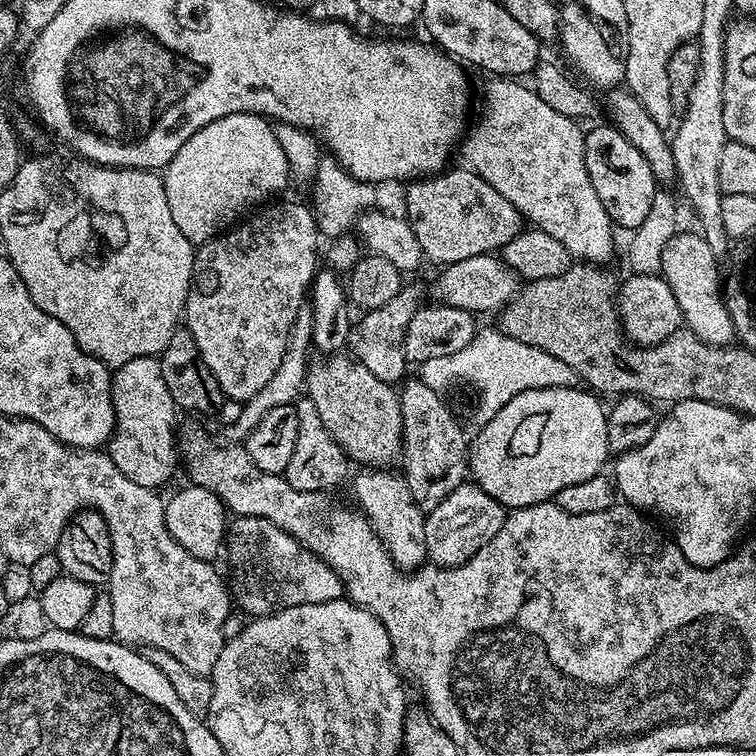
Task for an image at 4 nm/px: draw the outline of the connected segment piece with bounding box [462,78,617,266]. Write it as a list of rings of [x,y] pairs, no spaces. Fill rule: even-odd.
[[[492,78],[489,81],[488,89],[484,92],[488,109],[477,122],[476,129],[473,132],[471,129],[463,141],[463,163],[486,182],[490,182],[490,186],[494,186],[494,190],[498,190],[506,202],[513,204],[531,227],[540,228],[546,234],[554,234],[554,238],[558,238],[558,242],[562,242],[577,261],[607,265],[607,260],[616,248],[617,233],[612,219],[606,214],[606,206],[602,206],[594,190],[594,182],[590,182],[590,174],[586,174],[584,132],[579,128],[581,125],[553,107],[546,106],[527,83],[524,85],[524,82],[512,78]]]

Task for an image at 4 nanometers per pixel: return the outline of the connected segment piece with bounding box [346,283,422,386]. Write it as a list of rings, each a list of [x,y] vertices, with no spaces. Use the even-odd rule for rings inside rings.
[[[405,283],[398,290],[398,294],[394,294],[394,298],[386,302],[386,306],[378,306],[374,310],[364,312],[361,320],[357,319],[353,323],[347,351],[355,356],[358,362],[362,362],[362,366],[366,366],[366,370],[370,370],[374,378],[382,378],[382,382],[393,386],[399,385],[405,379],[404,367],[409,367],[410,364],[404,356],[406,330],[410,326],[410,320],[414,318],[414,314],[421,306],[419,286]]]

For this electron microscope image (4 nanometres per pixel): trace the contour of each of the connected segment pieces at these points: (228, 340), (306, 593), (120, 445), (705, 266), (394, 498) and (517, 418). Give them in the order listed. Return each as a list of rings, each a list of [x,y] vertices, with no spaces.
[[[307,203],[275,204],[248,218],[253,220],[245,219],[239,226],[196,248],[192,285],[182,320],[202,354],[202,362],[210,366],[210,374],[218,378],[218,386],[229,400],[248,400],[274,378],[278,366],[282,365],[287,335],[298,308],[305,304],[318,271],[316,255],[319,252],[321,255],[322,237],[311,207]]]
[[[238,516],[231,521],[230,527],[226,533],[226,556],[228,552],[228,568],[232,571],[232,580],[230,576],[230,595],[234,601],[235,607],[241,608],[244,612],[249,612],[249,617],[269,616],[278,610],[286,610],[290,606],[302,606],[303,604],[313,604],[314,602],[330,602],[331,600],[339,600],[345,595],[346,585],[341,580],[339,574],[320,556],[314,555],[310,549],[303,547],[299,541],[293,538],[286,530],[279,528],[266,518],[254,518],[253,516]]]
[[[155,356],[130,358],[121,368],[112,372],[112,405],[116,415],[116,429],[106,445],[108,456],[130,478],[130,482],[138,482],[138,486],[146,486],[153,490],[163,489],[163,484],[178,472],[178,409],[170,394],[170,386],[166,386],[166,378],[162,378],[162,366]]]
[[[678,230],[664,246],[661,252],[659,275],[674,290],[674,298],[678,298],[678,306],[682,309],[687,331],[693,332],[702,342],[715,348],[731,345],[736,340],[736,324],[725,304],[722,295],[722,268],[718,265],[718,257],[706,243],[706,238],[699,231],[684,232]]]
[[[365,469],[355,482],[355,503],[359,511],[363,512],[372,524],[372,529],[378,534],[390,558],[397,569],[405,572],[414,572],[424,567],[428,560],[426,550],[426,513],[419,508],[411,497],[408,484],[403,475],[387,469]]]
[[[580,386],[526,390],[510,398],[510,402],[506,402],[506,406],[502,406],[494,418],[483,421],[481,428],[484,429],[477,434],[476,440],[474,436],[471,441],[471,479],[504,509],[511,510],[549,503],[558,494],[558,490],[601,475],[605,471],[604,463],[610,459],[610,453],[608,412],[600,405],[600,400],[597,393]]]

